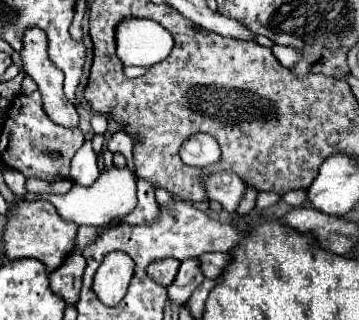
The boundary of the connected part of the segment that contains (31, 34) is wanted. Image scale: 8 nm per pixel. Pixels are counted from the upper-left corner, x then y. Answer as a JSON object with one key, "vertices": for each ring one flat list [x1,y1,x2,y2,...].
{"vertices":[[28,29,24,33,24,47,20,51,26,75,30,75,42,93,46,115,62,127,78,127,78,111,64,95,64,77,58,67,48,61,46,35,40,29]]}

